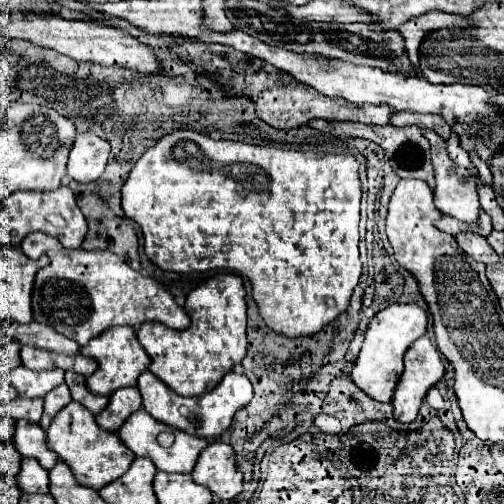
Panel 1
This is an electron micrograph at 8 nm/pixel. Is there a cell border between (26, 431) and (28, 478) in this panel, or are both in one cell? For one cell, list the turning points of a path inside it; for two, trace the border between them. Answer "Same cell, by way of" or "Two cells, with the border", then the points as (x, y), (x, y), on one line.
Two cells, with the border (22, 458), (36, 459), (41, 464), (41, 467), (44, 467), (45, 469), (49, 470)

